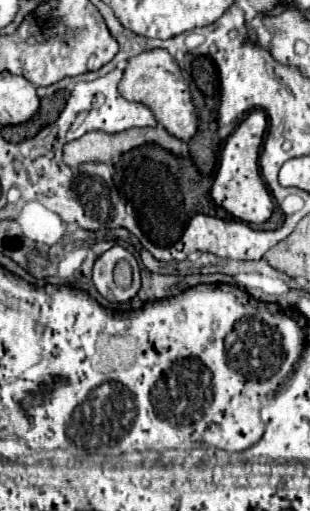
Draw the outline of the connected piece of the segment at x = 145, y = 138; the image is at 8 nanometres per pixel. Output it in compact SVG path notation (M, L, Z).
M155 126L155 128L131 128L129 132L119 132L117 136L109 136L105 132L87 132L85 136L81 136L81 140L73 140L69 144L65 144L63 148L63 160L67 166L71 168L77 168L79 164L85 164L85 162L103 162L103 164L109 164L109 162L115 162L121 158L123 152L129 152L137 146L143 146L143 144L159 144L161 148L173 152L175 156L181 156L181 142L173 136L169 136L161 126Z

